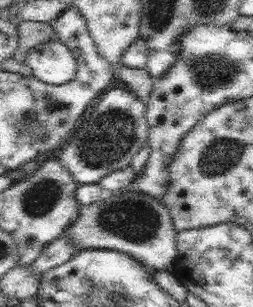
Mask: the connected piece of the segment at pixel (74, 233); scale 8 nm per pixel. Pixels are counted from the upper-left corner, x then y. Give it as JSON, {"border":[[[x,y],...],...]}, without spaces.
{"border":[[[123,189],[83,209],[66,235],[79,249],[121,250],[135,256],[154,271],[173,271],[180,254],[179,233],[175,217],[164,200]]]}

